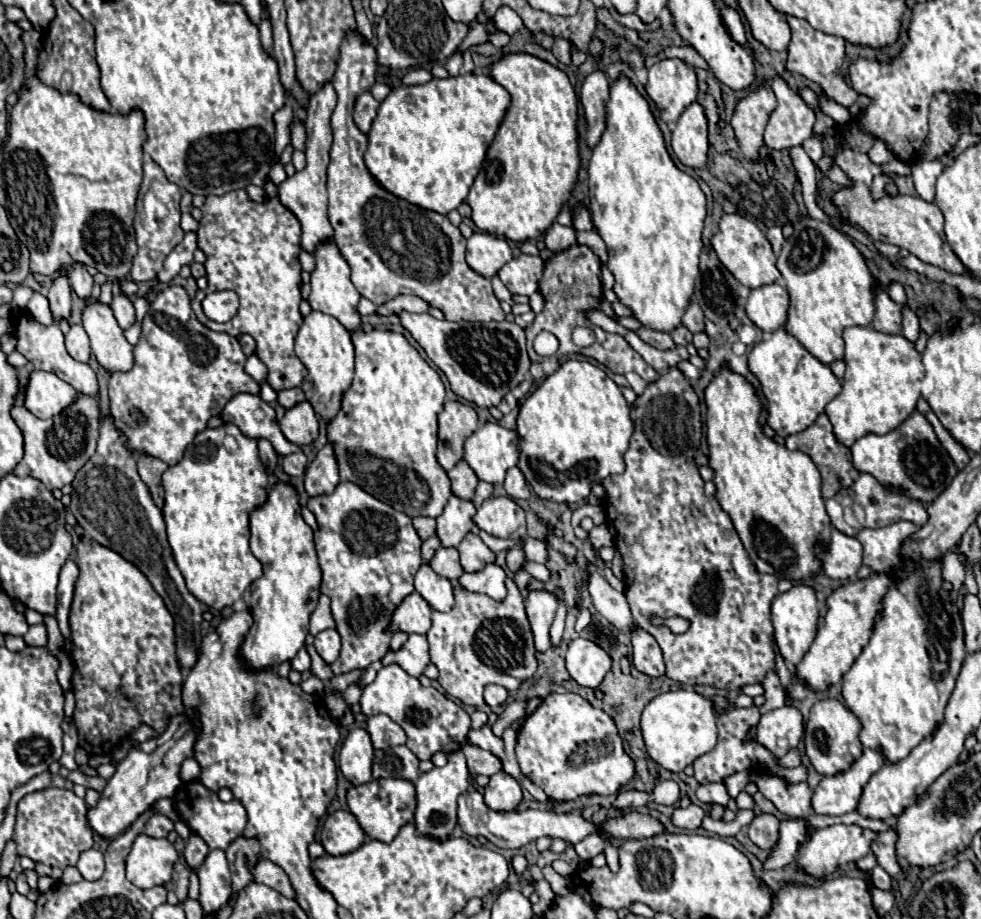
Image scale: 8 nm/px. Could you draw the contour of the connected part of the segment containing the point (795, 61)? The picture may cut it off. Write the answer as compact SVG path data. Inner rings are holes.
M788 17L788 25L792 29L792 39L788 45L788 63L786 69L788 71L796 71L802 73L804 77L808 77L810 81L818 83L824 93L834 99L836 103L856 103L858 95L854 93L852 87L848 87L848 83L838 75L838 69L844 61L844 47L846 41L842 37L834 37L834 35L826 35L818 29L814 29L808 21L798 19L798 17Z

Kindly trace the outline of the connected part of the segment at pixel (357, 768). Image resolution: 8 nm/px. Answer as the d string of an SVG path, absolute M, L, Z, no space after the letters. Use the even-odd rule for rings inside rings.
M354 727L340 749L340 771L352 785L362 785L372 779L374 747L370 733L362 727Z

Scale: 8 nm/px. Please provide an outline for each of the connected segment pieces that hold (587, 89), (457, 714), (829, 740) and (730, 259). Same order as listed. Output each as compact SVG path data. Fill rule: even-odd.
M602 71L584 79L580 101L586 117L586 145L592 149L604 131L604 101L608 101L608 79Z
M396 663L386 665L378 671L376 679L362 691L360 705L366 717L386 713L390 719L394 719L406 731L406 745L420 761L430 759L436 751L454 753L466 745L466 733L470 731L468 713L438 689L422 687L416 677L408 675Z
M822 699L810 709L810 719L806 723L806 755L812 765L822 775L836 775L852 765L852 761L860 758L863 746L858 738L860 721L858 717L838 699Z
M724 215L720 219L720 233L712 237L712 247L724 267L744 285L750 289L758 289L762 285L776 283L782 275L776 269L776 255L772 251L772 245L768 243L766 235L748 219L740 215Z

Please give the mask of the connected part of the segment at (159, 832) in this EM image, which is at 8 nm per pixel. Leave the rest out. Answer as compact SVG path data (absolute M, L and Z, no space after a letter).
M152 813L144 827L144 833L150 837L166 837L170 831L174 831L174 823L160 813Z

